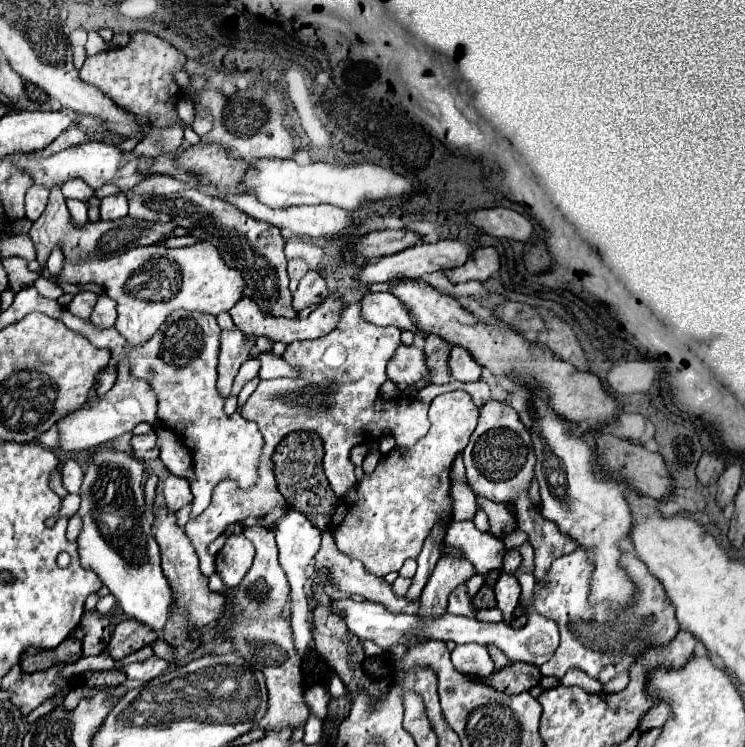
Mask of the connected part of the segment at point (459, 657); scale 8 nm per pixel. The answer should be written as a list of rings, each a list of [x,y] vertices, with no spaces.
[[[462,644],[452,650],[454,668],[472,678],[488,678],[494,672],[494,662],[488,654],[488,648],[482,644]]]

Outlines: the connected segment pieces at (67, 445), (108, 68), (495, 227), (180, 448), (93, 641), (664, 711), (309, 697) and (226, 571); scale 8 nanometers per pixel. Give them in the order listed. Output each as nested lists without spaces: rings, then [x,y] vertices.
[[[124,362],[118,366],[118,380],[116,380],[114,388],[104,398],[94,396],[92,402],[86,402],[82,408],[78,408],[78,410],[70,412],[68,416],[64,416],[62,420],[58,420],[62,450],[74,452],[74,450],[98,448],[100,444],[106,444],[126,432],[132,432],[134,426],[140,422],[148,422],[150,426],[154,426],[156,404],[158,402],[156,402],[152,388],[144,380],[134,380],[128,374],[128,366]]]
[[[136,32],[130,38],[130,44],[124,48],[112,48],[96,56],[88,56],[84,66],[80,68],[80,78],[86,84],[100,88],[106,96],[134,112],[144,114],[156,126],[166,126],[170,120],[176,120],[176,102],[180,100],[182,92],[180,86],[174,82],[172,72],[180,70],[186,62],[186,56],[176,50],[172,44],[164,42],[162,38],[146,32]]]
[[[490,208],[490,210],[476,210],[470,216],[470,222],[480,226],[484,232],[496,238],[512,238],[512,240],[530,240],[534,236],[532,222],[510,210],[510,208]]]
[[[156,430],[160,460],[164,466],[178,476],[192,480],[192,454],[184,442],[170,430]]]
[[[84,610],[80,626],[86,632],[82,638],[82,656],[102,654],[106,642],[110,640],[110,618],[98,614],[96,610]]]
[[[658,704],[656,708],[652,708],[644,718],[642,718],[642,722],[640,722],[640,728],[638,730],[650,730],[650,728],[656,728],[656,726],[660,726],[662,722],[666,722],[668,718],[670,718],[670,712],[672,712],[672,708],[668,706],[668,708],[664,708],[662,704]]]
[[[314,684],[310,688],[304,690],[304,702],[310,708],[310,712],[322,720],[326,720],[326,700],[328,700],[330,692],[326,686],[322,684]]]
[[[230,536],[224,548],[216,554],[216,574],[224,586],[234,588],[254,560],[254,546],[246,536]]]

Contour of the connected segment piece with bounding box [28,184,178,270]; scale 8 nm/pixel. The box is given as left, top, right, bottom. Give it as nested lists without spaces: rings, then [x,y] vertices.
[[[60,184],[54,186],[54,190],[50,190],[50,200],[48,200],[48,206],[44,210],[44,214],[32,224],[30,228],[30,238],[36,246],[36,254],[38,254],[38,262],[42,264],[42,270],[44,270],[44,262],[46,258],[50,256],[50,252],[56,248],[56,246],[62,246],[64,250],[64,256],[86,256],[86,254],[94,254],[94,256],[100,256],[100,258],[110,258],[110,256],[116,256],[124,250],[130,250],[130,248],[136,248],[138,244],[140,246],[146,246],[146,244],[158,244],[158,242],[164,242],[172,236],[174,230],[178,230],[178,224],[176,222],[148,222],[148,220],[138,220],[138,218],[132,218],[132,216],[124,216],[124,218],[118,218],[114,222],[94,222],[94,224],[86,224],[82,228],[74,228],[70,224],[70,216],[68,216],[68,208],[66,208],[66,198],[62,196],[60,192]]]

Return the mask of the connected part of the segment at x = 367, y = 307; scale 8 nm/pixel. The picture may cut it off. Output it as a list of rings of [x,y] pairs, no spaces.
[[[368,294],[362,298],[362,316],[378,326],[398,326],[402,330],[410,330],[416,336],[426,336],[420,332],[420,328],[414,324],[414,318],[410,316],[410,310],[406,304],[402,304],[394,294]]]

